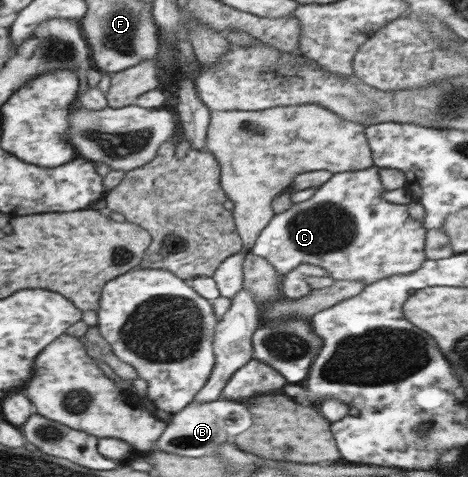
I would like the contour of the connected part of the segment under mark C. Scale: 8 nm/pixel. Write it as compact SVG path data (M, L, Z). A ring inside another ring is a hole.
M374 165L363 170L332 174L307 200L293 203L282 213L274 214L249 248L249 253L264 258L277 274L283 276L300 264L325 269L334 280L358 280L364 285L393 274L411 274L426 262L426 230L422 228L421 220L409 215L407 204L383 200L383 191L378 167Z

